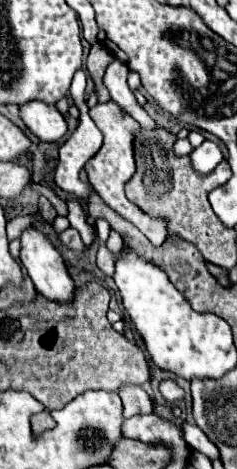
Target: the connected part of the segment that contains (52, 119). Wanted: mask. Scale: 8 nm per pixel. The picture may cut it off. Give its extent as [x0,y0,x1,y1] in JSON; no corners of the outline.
[19,101,67,141]

